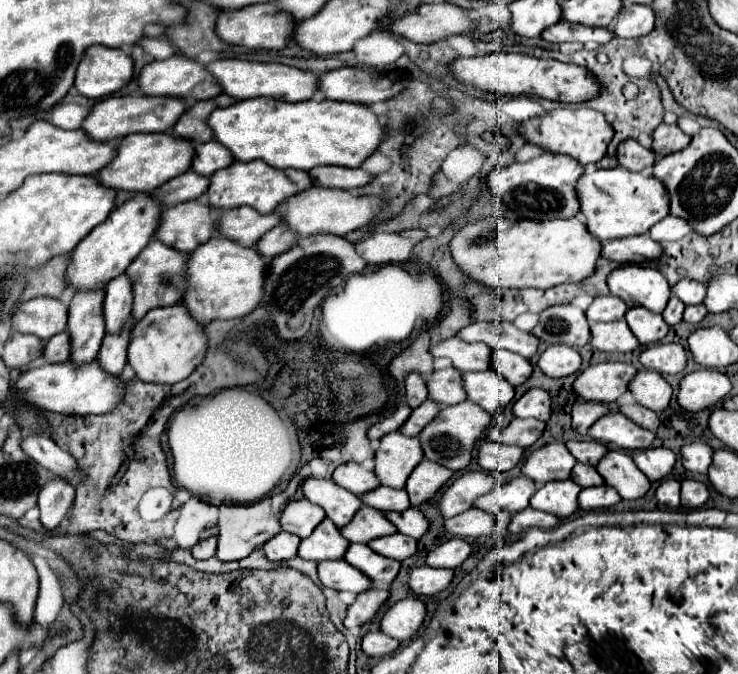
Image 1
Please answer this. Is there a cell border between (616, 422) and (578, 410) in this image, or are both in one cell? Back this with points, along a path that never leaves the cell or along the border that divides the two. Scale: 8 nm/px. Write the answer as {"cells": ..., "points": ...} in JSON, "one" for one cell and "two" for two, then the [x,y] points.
{"cells":"two","points":[[587,436],[588,430],[592,427],[592,424],[595,424],[596,420],[602,418],[602,416],[604,416],[604,414],[607,414],[611,409]]}

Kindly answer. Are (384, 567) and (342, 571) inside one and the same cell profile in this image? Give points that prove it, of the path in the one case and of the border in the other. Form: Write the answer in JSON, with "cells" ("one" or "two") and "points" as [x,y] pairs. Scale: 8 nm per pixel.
{"cells":"two","points":[[343,559],[346,560],[348,564],[351,564],[354,568],[357,568],[362,574],[365,574],[365,577],[368,577],[375,585]]}

